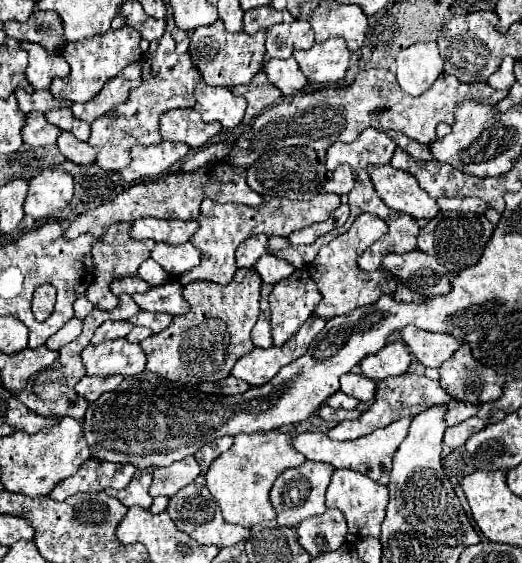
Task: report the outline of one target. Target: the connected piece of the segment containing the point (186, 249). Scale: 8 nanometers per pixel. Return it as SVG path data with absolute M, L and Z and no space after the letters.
M157 243L151 257L173 277L181 277L185 271L191 271L199 265L201 253L193 243L185 245L165 245Z

